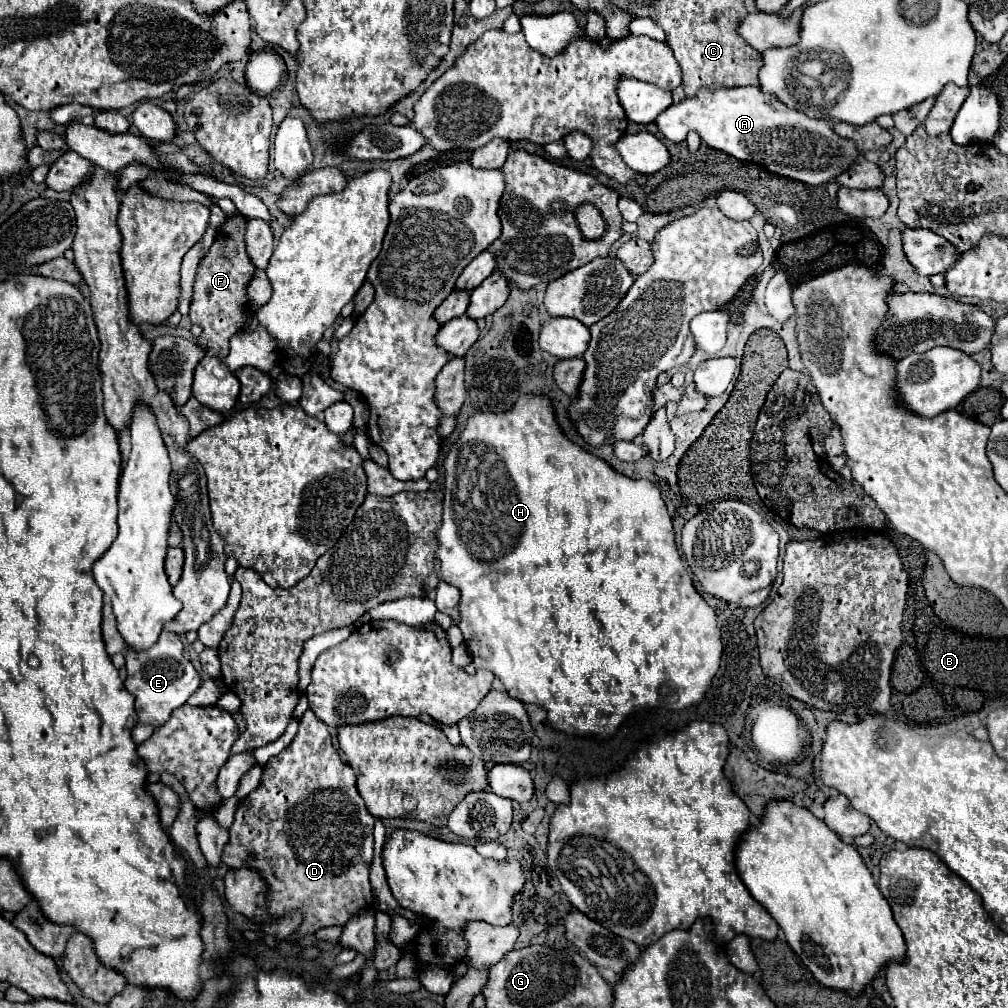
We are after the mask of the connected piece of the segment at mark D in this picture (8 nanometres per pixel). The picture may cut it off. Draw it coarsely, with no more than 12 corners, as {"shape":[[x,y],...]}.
{"shape":[[304,712],[238,804],[250,866],[298,936],[374,900],[374,816]]}

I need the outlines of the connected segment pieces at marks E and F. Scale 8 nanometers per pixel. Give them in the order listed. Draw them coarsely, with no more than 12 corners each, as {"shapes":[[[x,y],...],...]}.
{"shapes":[[[178,634],[126,652],[138,722],[162,726],[202,686]],[[226,218],[196,272],[190,322],[220,360],[246,328],[246,218]]]}

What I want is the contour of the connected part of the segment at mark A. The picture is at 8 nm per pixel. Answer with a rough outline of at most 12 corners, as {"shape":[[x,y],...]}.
{"shape":[[758,86],[700,88],[656,126],[808,186],[858,156]]}

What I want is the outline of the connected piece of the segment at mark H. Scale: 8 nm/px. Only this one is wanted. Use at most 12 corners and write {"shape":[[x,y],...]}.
{"shape":[[544,396],[444,458],[476,668],[600,742],[704,700],[714,610],[648,480]]}

